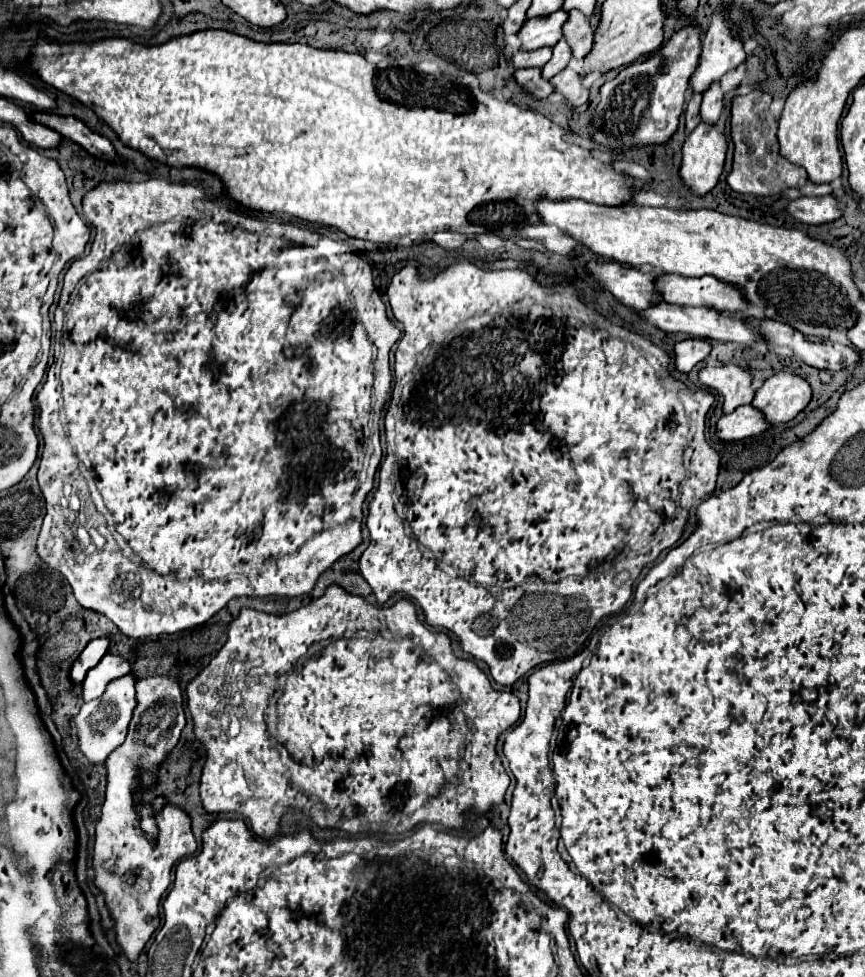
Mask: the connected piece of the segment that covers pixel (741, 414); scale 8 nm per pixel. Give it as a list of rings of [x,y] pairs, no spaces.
[[[742,405],[730,415],[722,415],[716,423],[716,435],[722,441],[740,441],[754,437],[768,427],[762,413],[752,405]]]

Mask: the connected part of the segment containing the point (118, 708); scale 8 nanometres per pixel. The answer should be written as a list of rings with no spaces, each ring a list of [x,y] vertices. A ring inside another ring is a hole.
[[[132,675],[114,679],[98,701],[90,701],[82,705],[80,713],[74,717],[74,723],[78,729],[78,747],[92,765],[102,765],[106,757],[124,741],[134,707],[136,707],[136,697],[134,697],[134,677]]]

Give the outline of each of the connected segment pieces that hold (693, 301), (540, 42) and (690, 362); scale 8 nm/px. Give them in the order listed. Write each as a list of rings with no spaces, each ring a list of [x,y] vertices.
[[[658,275],[658,295],[672,305],[692,305],[692,307],[714,307],[718,311],[740,311],[748,309],[746,299],[738,287],[726,287],[714,277],[686,279],[682,275]]]
[[[556,11],[546,17],[526,19],[526,23],[520,27],[516,37],[522,41],[522,51],[540,49],[544,45],[554,47],[562,39],[562,25],[568,19],[566,11]]]
[[[686,339],[676,343],[674,347],[674,367],[680,373],[692,371],[692,367],[700,361],[704,361],[710,353],[710,343],[706,339]]]

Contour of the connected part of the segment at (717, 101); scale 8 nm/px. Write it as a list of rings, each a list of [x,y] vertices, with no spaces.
[[[714,83],[706,93],[704,93],[704,99],[702,99],[702,107],[700,107],[700,115],[702,115],[702,121],[714,125],[720,115],[722,115],[722,89],[720,89],[720,83]]]

